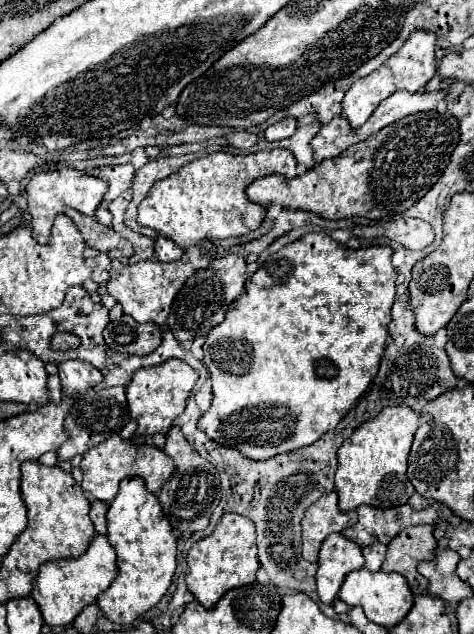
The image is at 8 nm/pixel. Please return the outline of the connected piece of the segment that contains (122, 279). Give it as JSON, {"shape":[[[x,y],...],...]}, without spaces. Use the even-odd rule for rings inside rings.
{"shape":[[[204,240],[200,246],[192,246],[184,252],[184,256],[176,262],[160,262],[160,260],[146,260],[138,264],[122,264],[118,259],[112,260],[110,280],[106,284],[108,294],[114,296],[122,308],[124,314],[132,316],[136,322],[152,322],[156,326],[162,326],[170,314],[170,306],[178,290],[184,286],[184,282],[200,268],[208,268],[210,260],[216,258],[216,246],[210,240]]]}

